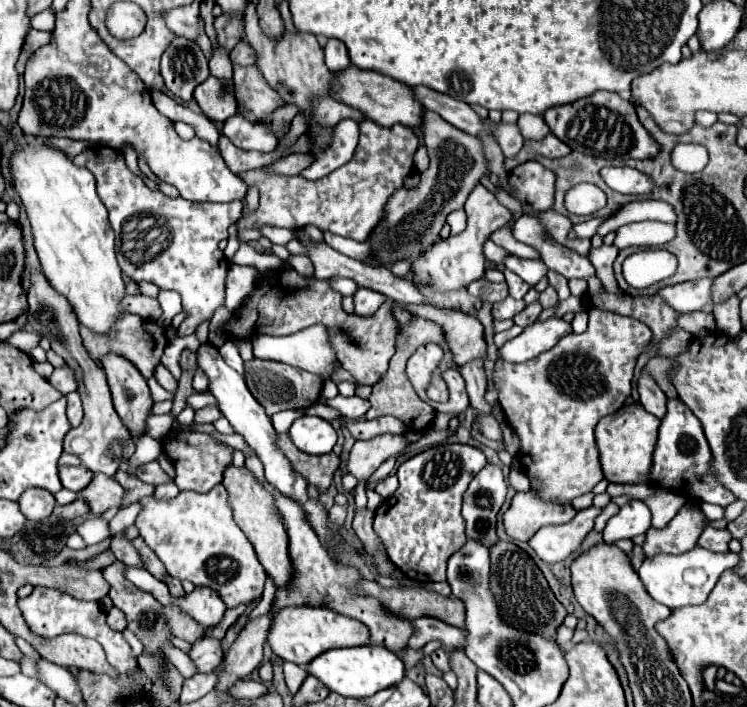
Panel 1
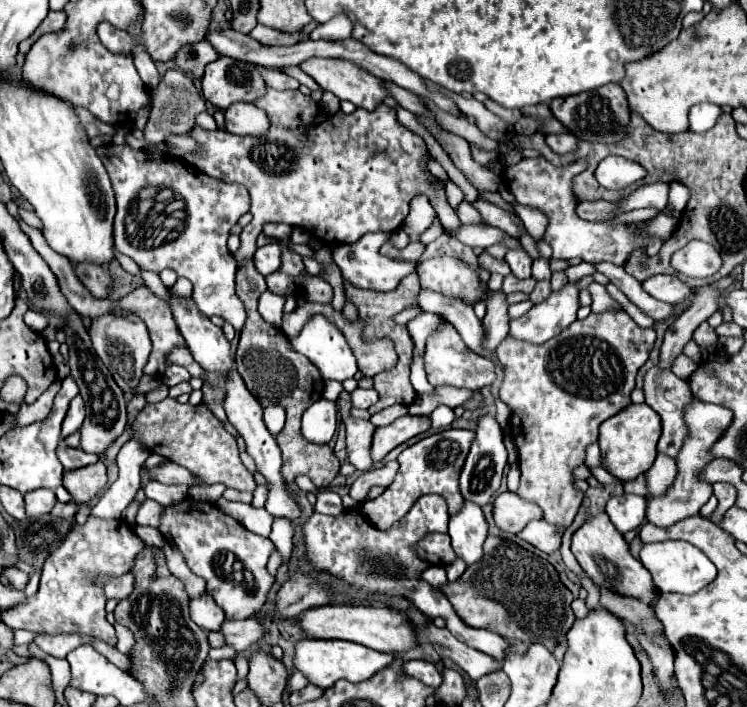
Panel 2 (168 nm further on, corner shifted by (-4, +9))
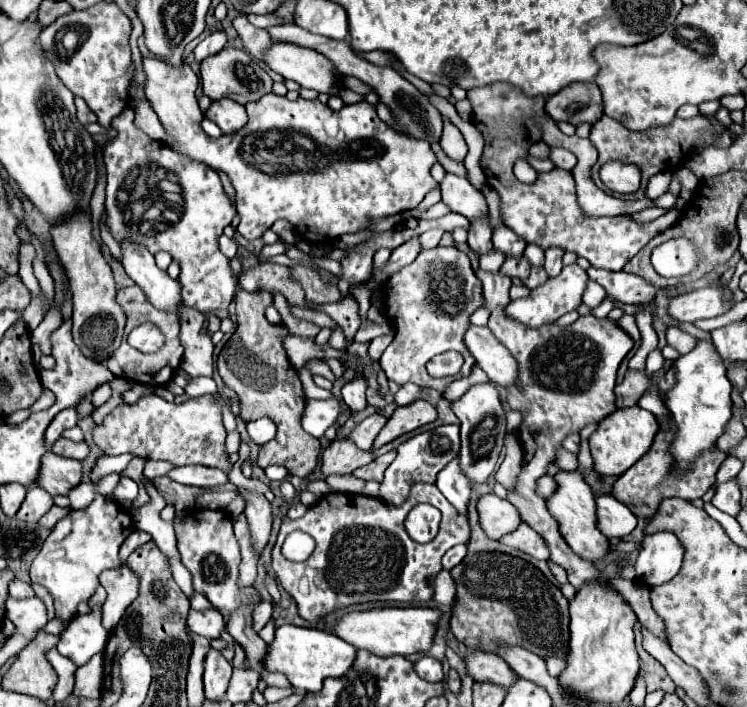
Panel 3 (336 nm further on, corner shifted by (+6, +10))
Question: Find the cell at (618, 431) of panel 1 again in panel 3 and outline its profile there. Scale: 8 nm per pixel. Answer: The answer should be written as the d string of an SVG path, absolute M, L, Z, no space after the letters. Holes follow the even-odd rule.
M641 406L619 408L617 412L603 418L597 424L597 430L589 438L589 450L593 456L593 470L599 472L601 476L623 474L629 466L633 466L639 458L643 458L649 452L657 432L659 432L659 424L651 412L643 410Z

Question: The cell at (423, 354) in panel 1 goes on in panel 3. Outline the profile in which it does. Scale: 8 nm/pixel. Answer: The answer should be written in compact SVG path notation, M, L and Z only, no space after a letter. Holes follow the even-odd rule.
M453 246L423 250L413 264L389 278L389 282L383 286L383 294L387 300L385 316L395 326L395 340L379 360L389 380L395 380L397 384L413 382L423 388L443 392L453 380L471 374L475 360L463 342L463 334L469 326L469 316L481 308L481 280L475 276L465 252ZM447 350L457 350L465 358L461 372L447 378L431 378L425 364L435 354L443 354Z

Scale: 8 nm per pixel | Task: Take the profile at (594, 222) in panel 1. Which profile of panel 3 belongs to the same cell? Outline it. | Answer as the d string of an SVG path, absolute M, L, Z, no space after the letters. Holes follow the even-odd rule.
M655 174L655 176L649 180L649 184L647 184L645 198L651 198L651 200L659 198L661 194L667 192L669 182L671 182L671 174Z

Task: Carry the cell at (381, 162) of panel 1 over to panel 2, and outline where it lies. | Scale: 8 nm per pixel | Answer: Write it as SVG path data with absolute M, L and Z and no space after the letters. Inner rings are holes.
M271 87L267 89L267 95L263 99L255 101L255 105L267 113L271 123L267 133L261 137L233 135L223 129L203 131L199 125L185 133L201 145L199 155L191 155L191 159L187 159L191 167L209 177L221 179L225 183L241 183L249 189L249 211L253 215L253 221L243 227L241 249L235 253L237 263L253 257L253 253L257 251L257 235L263 233L265 223L287 223L301 227L321 243L355 243L365 233L399 229L409 213L411 199L417 195L431 197L431 205L437 211L443 227L457 229L461 225L445 199L445 183L431 179L421 167L421 161L431 159L425 141L397 121L395 109L381 103L381 107L375 107L375 111L355 109L351 115L345 115L341 111L327 115L313 99L301 95L299 91L277 91Z

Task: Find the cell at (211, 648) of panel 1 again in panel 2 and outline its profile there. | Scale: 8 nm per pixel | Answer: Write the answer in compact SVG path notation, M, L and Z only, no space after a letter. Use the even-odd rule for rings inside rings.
M249 617L243 621L225 621L221 627L221 633L227 639L227 645L231 645L237 653L247 651L253 643L257 643L265 635L265 627L257 617Z

